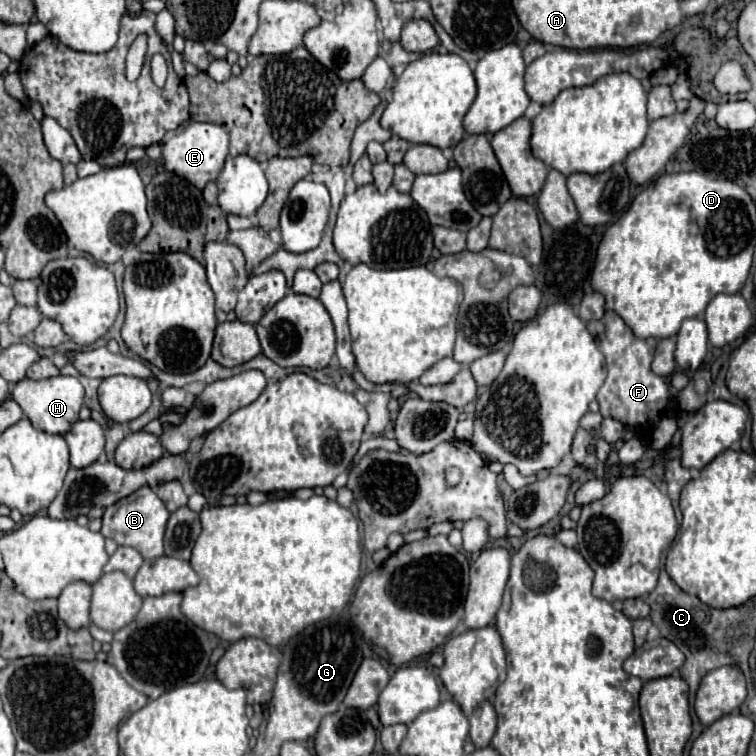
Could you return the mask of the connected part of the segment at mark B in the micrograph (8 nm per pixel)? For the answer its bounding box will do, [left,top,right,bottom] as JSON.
[102,486,170,560]

